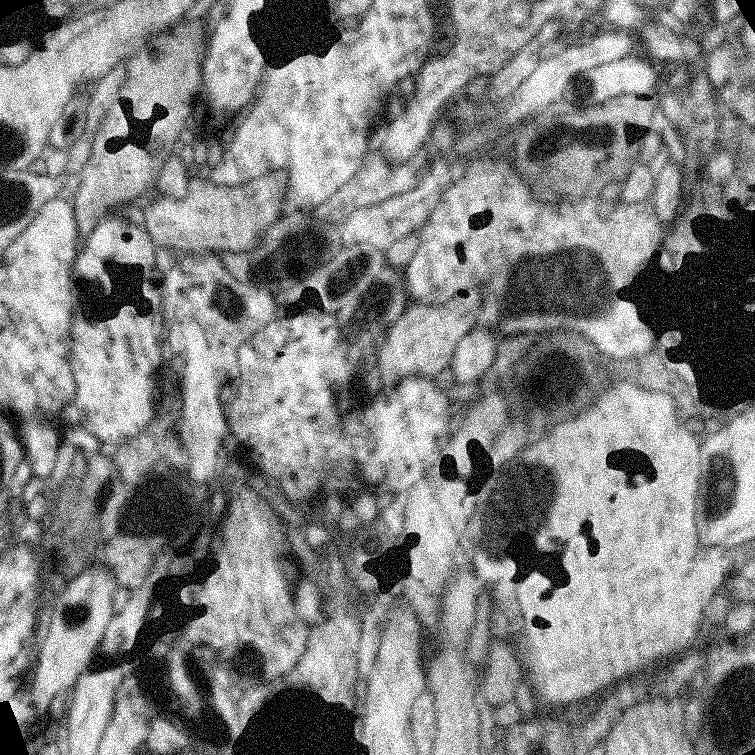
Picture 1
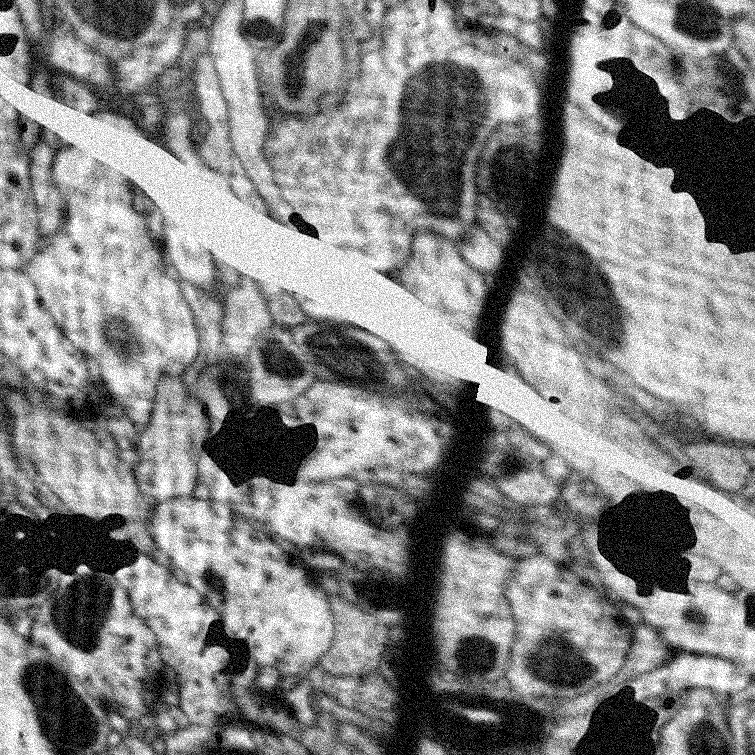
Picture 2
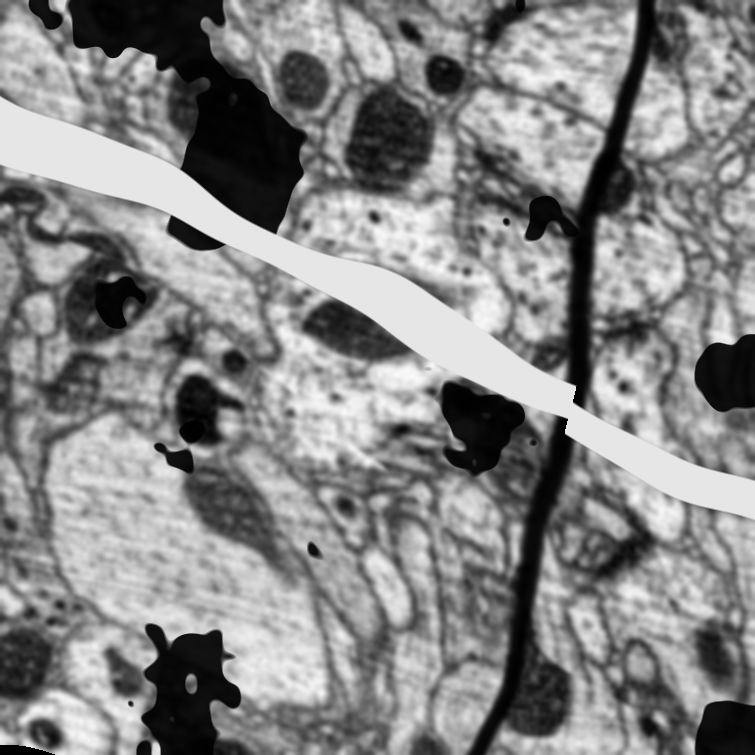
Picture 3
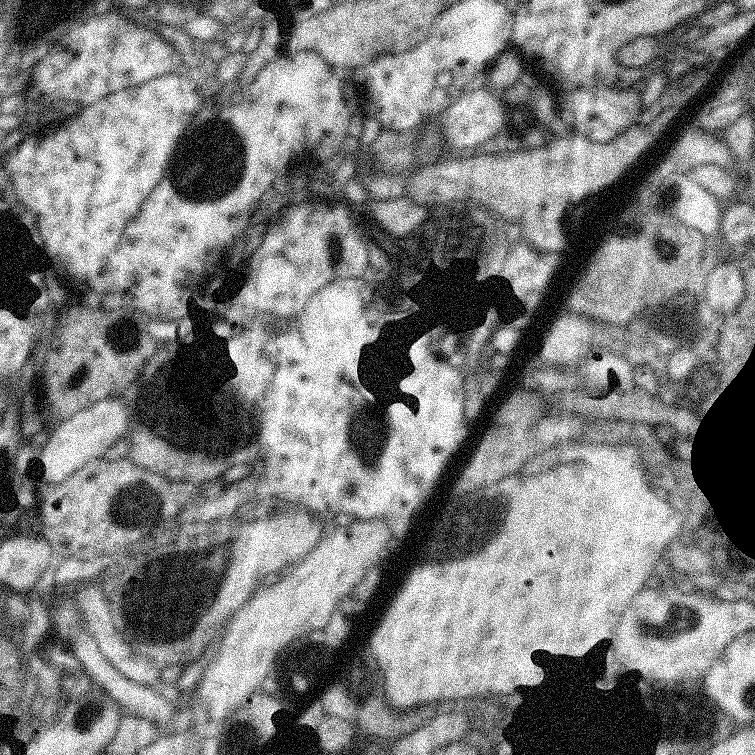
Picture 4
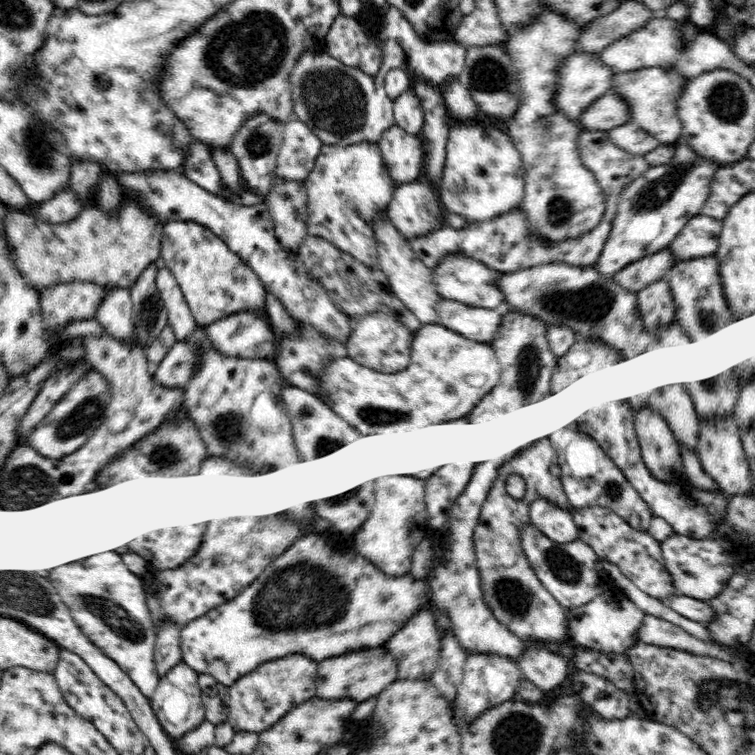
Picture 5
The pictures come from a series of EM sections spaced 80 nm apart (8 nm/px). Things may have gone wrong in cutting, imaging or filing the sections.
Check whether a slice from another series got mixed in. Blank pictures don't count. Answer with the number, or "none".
5

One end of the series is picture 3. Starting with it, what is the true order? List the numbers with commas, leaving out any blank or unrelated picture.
3, 4, 1, 2

